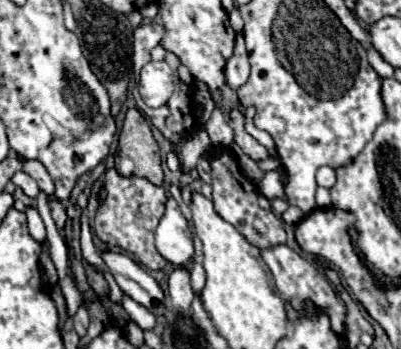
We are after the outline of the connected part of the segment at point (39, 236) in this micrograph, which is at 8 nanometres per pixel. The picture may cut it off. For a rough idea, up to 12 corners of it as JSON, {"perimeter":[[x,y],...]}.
{"perimeter":[[29,208],[29,234],[35,242],[45,242],[45,224],[35,208]]}

